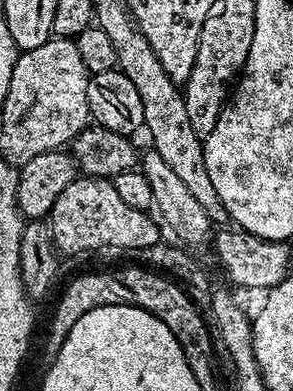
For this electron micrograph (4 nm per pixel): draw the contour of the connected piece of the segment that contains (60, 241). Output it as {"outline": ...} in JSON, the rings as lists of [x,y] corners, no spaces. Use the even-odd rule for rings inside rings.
{"outline":[[[77,176],[70,187],[54,199],[54,207],[46,220],[52,233],[52,244],[60,255],[88,253],[91,249],[104,249],[107,245],[112,249],[131,251],[159,245],[162,241],[157,218],[151,212],[130,207],[118,191],[114,191],[107,177]]]}

